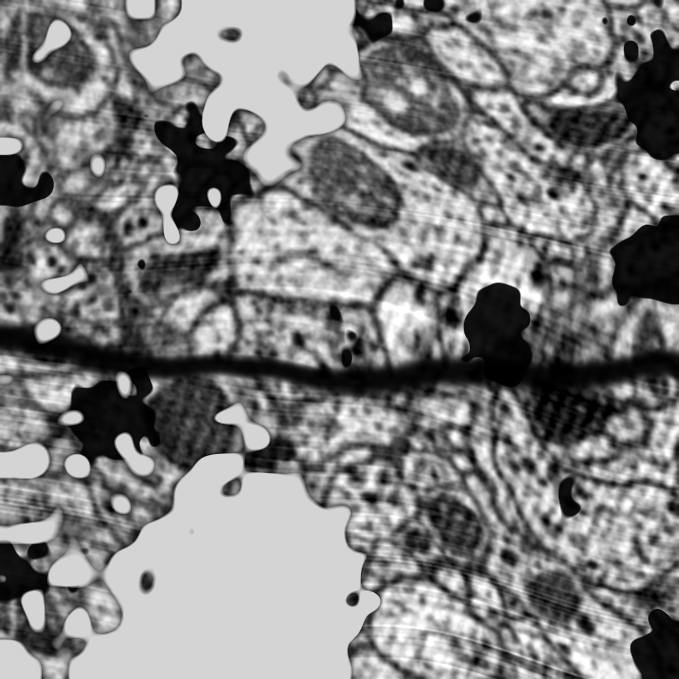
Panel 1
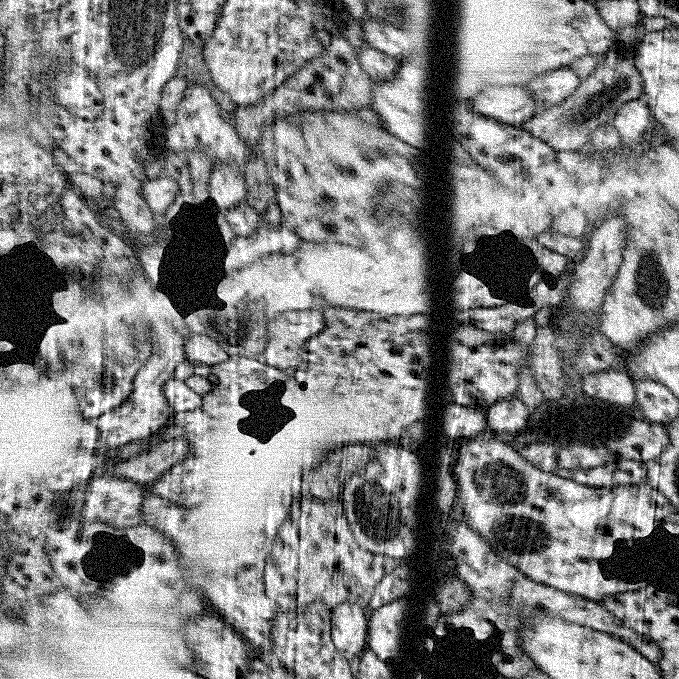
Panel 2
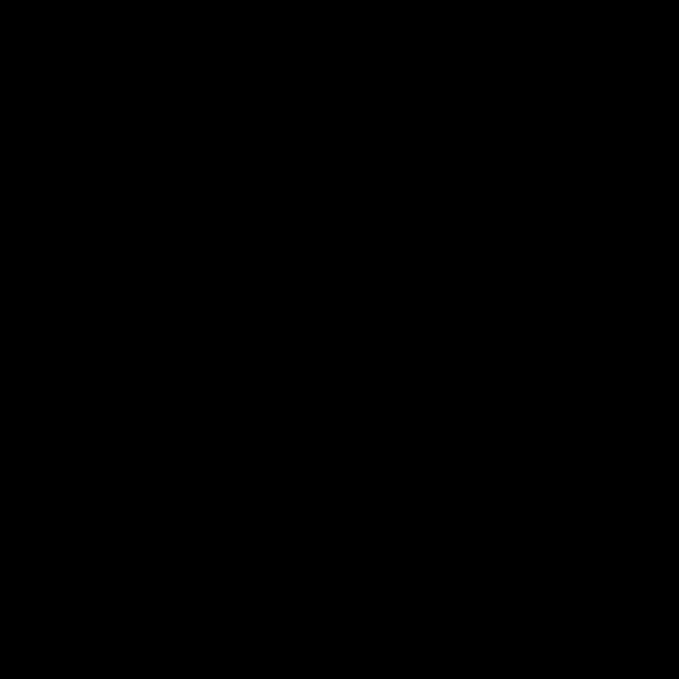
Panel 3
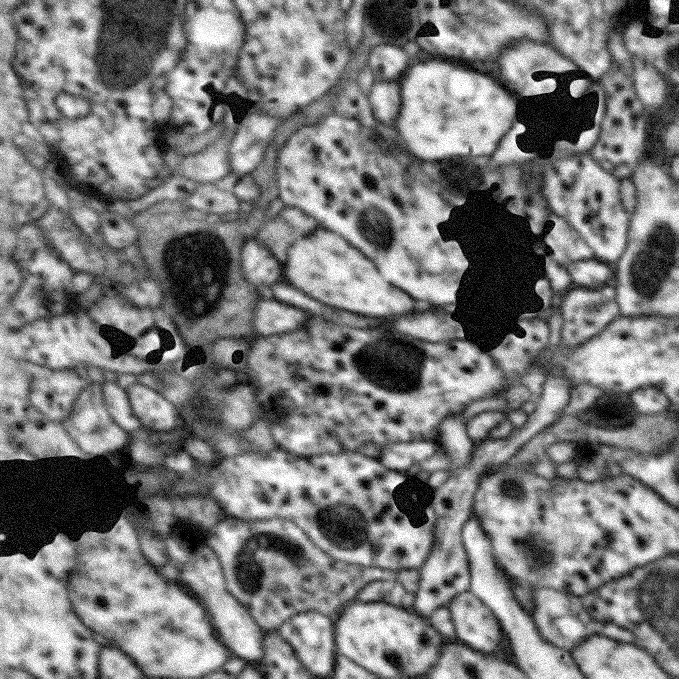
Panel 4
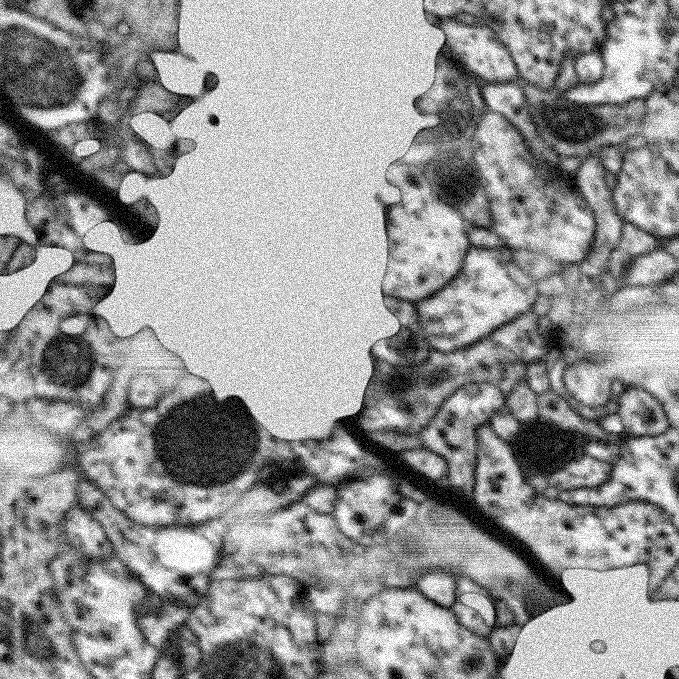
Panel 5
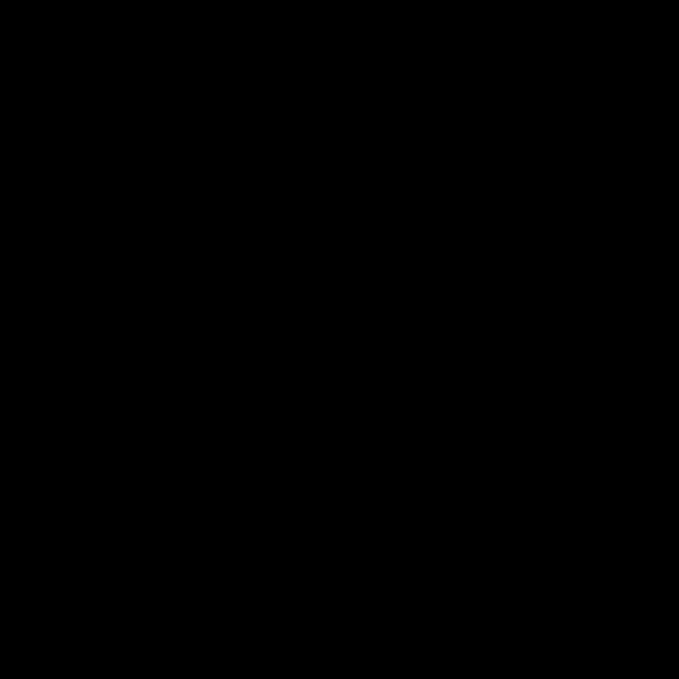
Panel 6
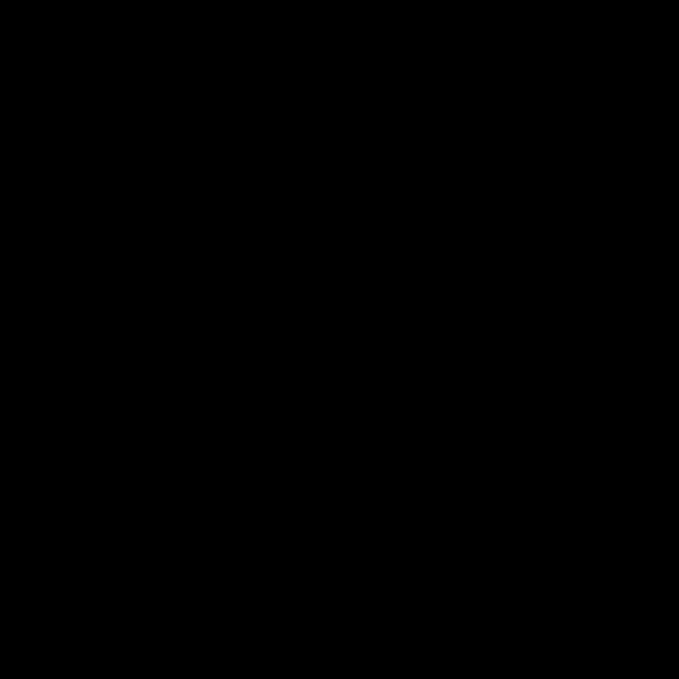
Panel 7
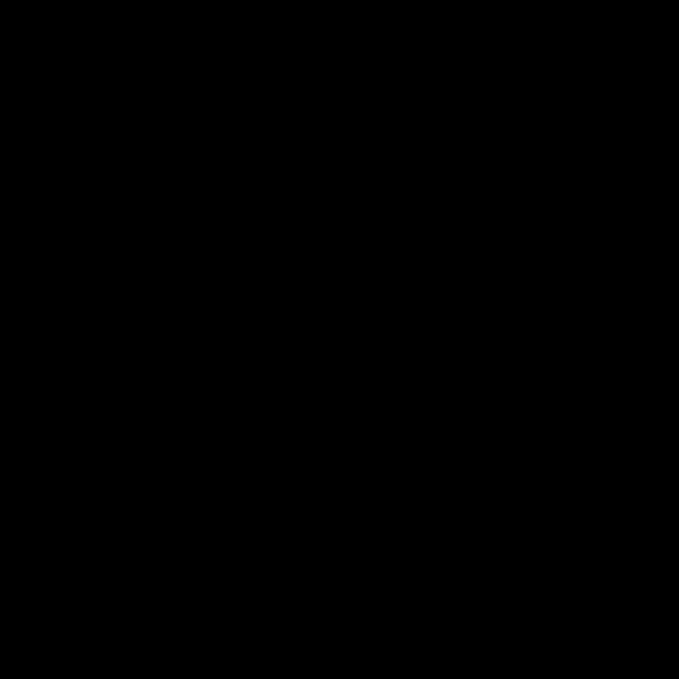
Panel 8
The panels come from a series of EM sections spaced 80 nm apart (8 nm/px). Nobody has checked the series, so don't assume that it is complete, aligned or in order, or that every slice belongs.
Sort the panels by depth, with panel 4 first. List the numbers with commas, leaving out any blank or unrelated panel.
4, 2, 1, 5

